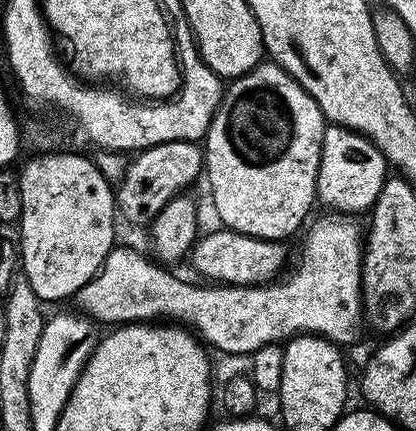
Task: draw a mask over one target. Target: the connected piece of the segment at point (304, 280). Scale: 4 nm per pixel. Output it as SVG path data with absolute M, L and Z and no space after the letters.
M327 211L324 217L316 216L314 220L306 226L305 232L302 234L303 246L299 249L299 258L295 261L295 270L291 274L280 276L278 279L268 281L265 285L224 285L222 283L199 283L203 285L194 285L191 281L182 281L179 277L174 277L170 273L170 268L164 267L158 260L146 257L139 249L130 249L127 245L117 245L111 249L109 255L105 259L105 263L99 269L93 280L86 284L85 287L77 295L77 301L80 301L80 307L88 316L95 318L100 324L109 323L108 325L120 325L126 323L155 323L162 319L167 323L178 323L180 326L186 327L188 330L194 331L212 350L220 349L223 353L246 353L252 355L266 344L275 342L283 343L300 334L318 334L320 337L326 337L339 347L346 347L350 341L355 341L359 337L359 324L365 321L365 310L363 301L363 285L362 285L362 265L363 252L365 244L364 230L359 230L359 225L354 221L354 216L348 215L343 211Z

